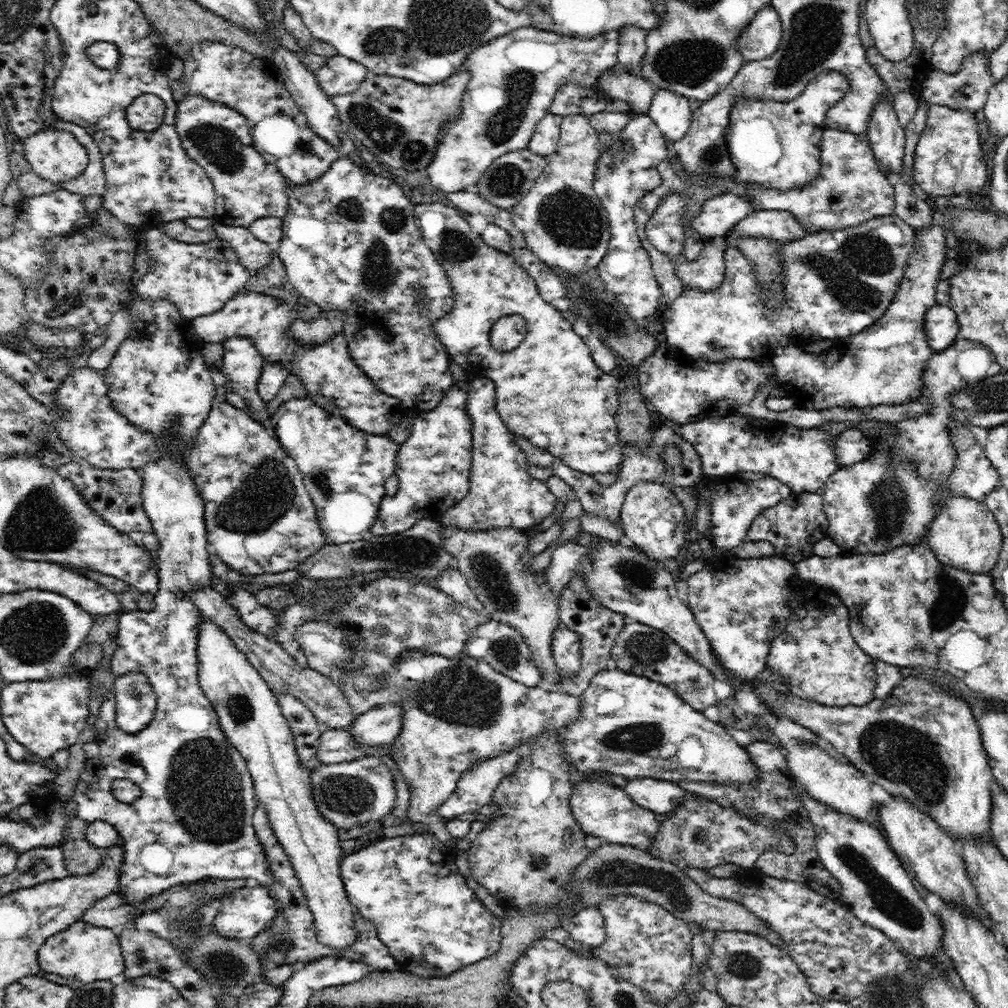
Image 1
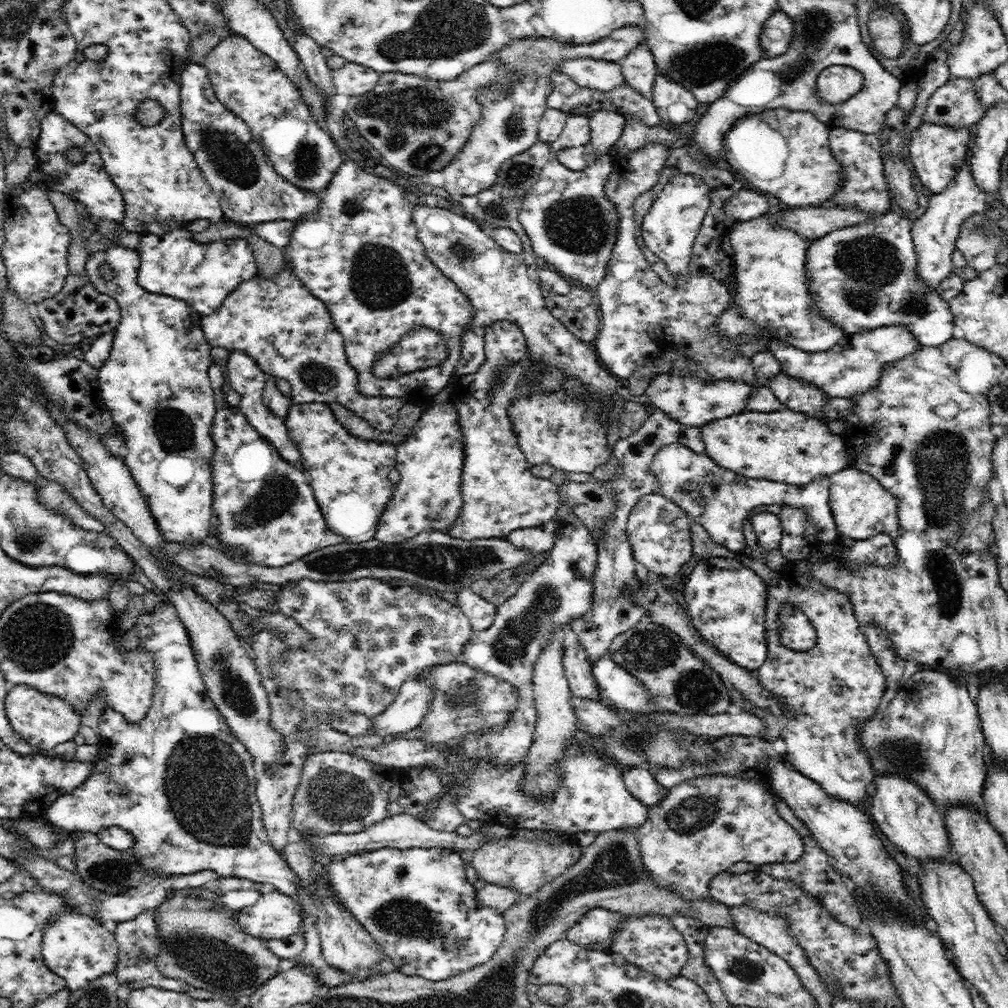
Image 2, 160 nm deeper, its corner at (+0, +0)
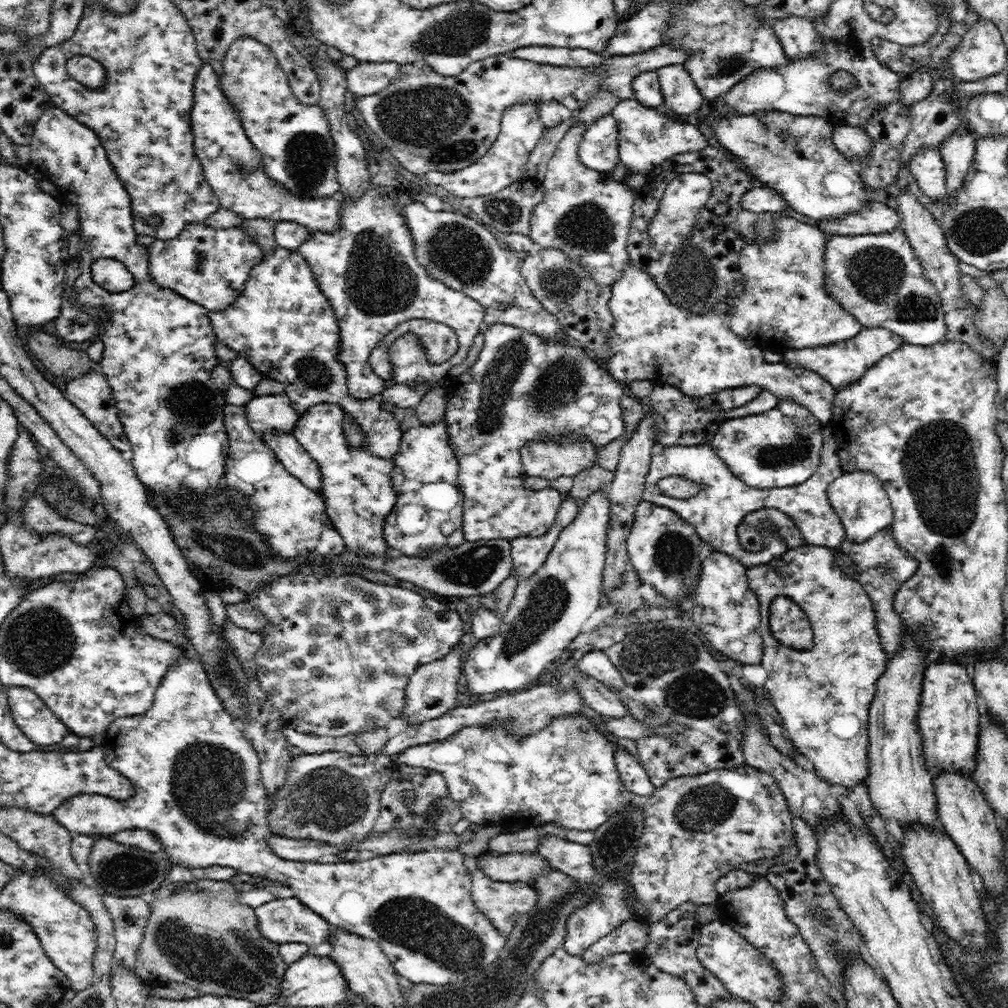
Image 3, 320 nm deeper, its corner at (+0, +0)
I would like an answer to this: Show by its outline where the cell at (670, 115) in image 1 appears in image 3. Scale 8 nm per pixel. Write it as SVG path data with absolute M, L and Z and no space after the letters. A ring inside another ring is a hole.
M682 63L661 67L657 70L657 77L665 102L662 110L668 110L671 115L680 119L699 112L704 97L698 92Z

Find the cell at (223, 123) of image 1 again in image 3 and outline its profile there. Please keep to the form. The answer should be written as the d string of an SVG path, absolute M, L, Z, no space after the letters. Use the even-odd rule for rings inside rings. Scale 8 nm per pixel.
M205 63L198 71L194 80L194 104L190 110L190 128L194 135L194 150L203 168L204 176L210 187L218 197L222 207L242 215L245 219L266 219L278 221L291 221L308 227L311 232L334 232L340 228L339 197L312 198L294 196L282 183L272 180L264 170L262 153L252 144L245 133L238 111L222 92L219 77L214 68Z

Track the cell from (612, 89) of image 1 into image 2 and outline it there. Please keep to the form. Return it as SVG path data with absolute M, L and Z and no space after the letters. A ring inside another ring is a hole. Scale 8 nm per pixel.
M564 60L559 71L580 87L598 89L602 92L608 92L626 83L621 66L617 62L606 60Z

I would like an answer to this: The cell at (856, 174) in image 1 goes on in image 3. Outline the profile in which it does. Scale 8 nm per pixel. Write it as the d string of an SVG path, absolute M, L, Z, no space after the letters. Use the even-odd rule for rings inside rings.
M850 125L833 127L832 140L836 148L846 155L848 160L852 157L869 159L873 142L861 127Z

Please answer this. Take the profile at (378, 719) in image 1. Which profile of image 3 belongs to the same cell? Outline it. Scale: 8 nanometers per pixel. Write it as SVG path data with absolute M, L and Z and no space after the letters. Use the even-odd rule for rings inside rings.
M458 642L450 652L446 653L446 656L418 667L408 680L406 700L404 700L406 704L404 704L404 708L398 717L406 719L410 725L418 725L421 722L440 718L452 709L456 704L458 677L463 672L462 658L464 658L464 650Z

